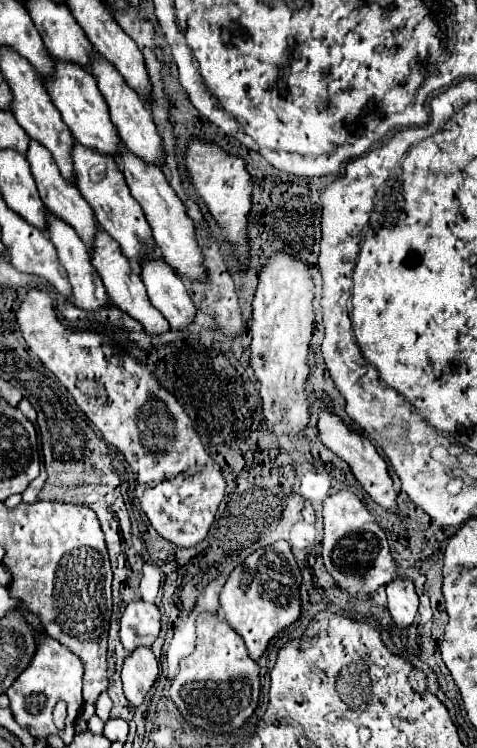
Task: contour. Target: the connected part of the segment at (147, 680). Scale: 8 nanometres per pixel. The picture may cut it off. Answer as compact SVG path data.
M139 648L133 654L129 654L123 662L123 672L121 672L121 680L123 680L123 690L127 700L133 706L139 706L145 698L145 694L149 692L149 688L153 686L155 678L159 674L159 664L151 652L151 648Z

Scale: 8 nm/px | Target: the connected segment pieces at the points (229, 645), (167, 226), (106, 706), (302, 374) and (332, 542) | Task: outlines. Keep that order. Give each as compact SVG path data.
M203 612L197 618L195 650L179 662L179 674L171 688L171 698L191 724L213 732L233 732L241 728L257 708L259 664L249 658L243 638L219 614Z
M125 146L119 148L119 166L123 164L123 176L127 180L127 186L133 194L133 198L141 204L143 214L153 230L153 238L157 242L159 252L163 254L163 258L175 266L175 270L185 276L187 280L203 280L203 254L195 242L195 228L193 228L193 220L187 218L185 214L185 206L183 202L177 198L177 194L171 190L165 174L147 162L141 162L141 158L137 154L131 154L131 150L127 150Z
M107 692L105 694L99 694L99 698L97 698L97 716L103 720L103 722L107 722L109 720L109 712L111 712L111 698L107 696Z
M273 254L261 276L253 300L251 366L261 384L263 414L269 430L277 436L297 436L309 426L307 404L307 350L313 336L315 284L309 268L289 254Z
M341 490L323 502L325 538L323 538L323 562L337 586L357 598L367 598L381 584L397 578L397 564L389 552L387 536L367 512L363 502L349 490Z

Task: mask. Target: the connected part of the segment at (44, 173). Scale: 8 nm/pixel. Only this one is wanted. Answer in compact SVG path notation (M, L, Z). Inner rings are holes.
M31 140L29 142L29 148L27 148L27 160L31 162L31 172L35 176L35 182L37 182L37 188L39 188L39 194L41 194L41 200L43 204L47 206L47 210L51 210L53 214L57 214L61 220L65 220L69 226L75 228L75 232L81 236L81 240L85 244L91 244L91 236L95 236L95 228L97 228L97 222L95 222L95 214L91 210L91 206L87 204L87 200L83 200L79 188L75 186L75 180L67 180L63 178L63 174L59 172L59 168L55 166L55 160L51 158L51 152Z

